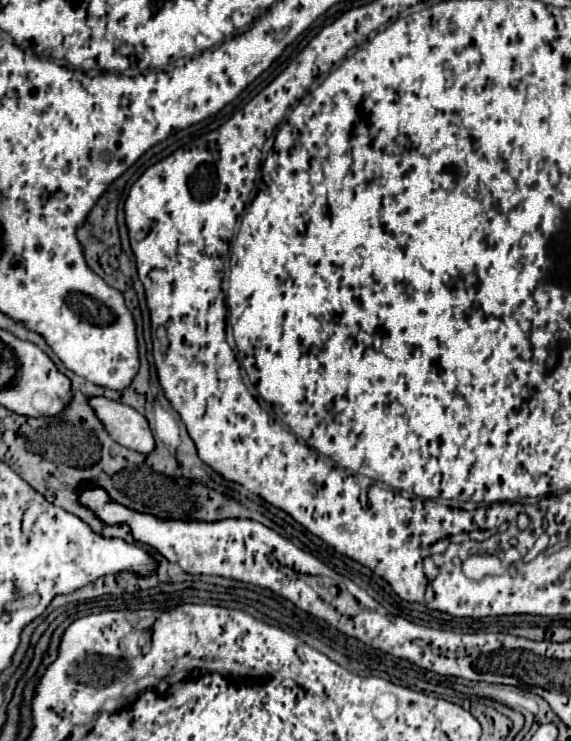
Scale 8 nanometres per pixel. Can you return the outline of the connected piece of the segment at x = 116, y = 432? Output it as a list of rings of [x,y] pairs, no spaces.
[[[93,398],[89,404],[115,442],[141,454],[151,454],[155,450],[151,426],[143,414],[107,398]]]

